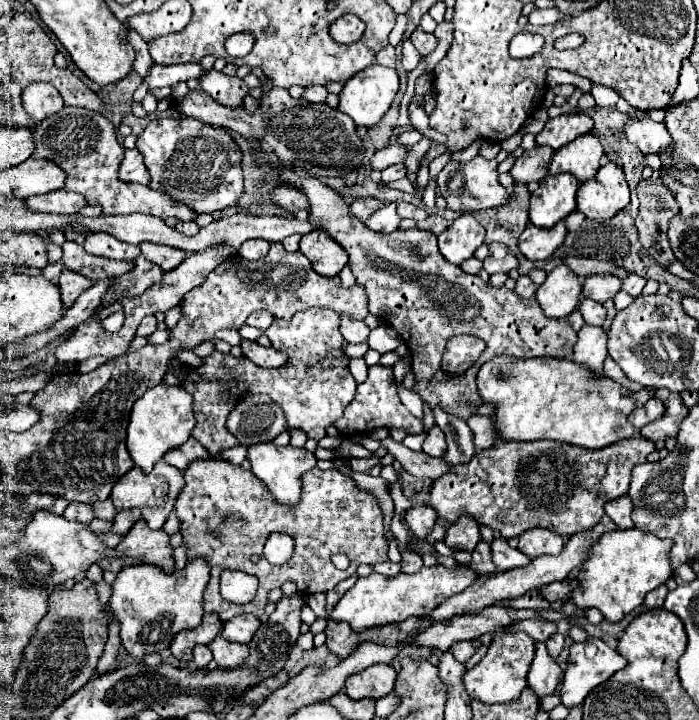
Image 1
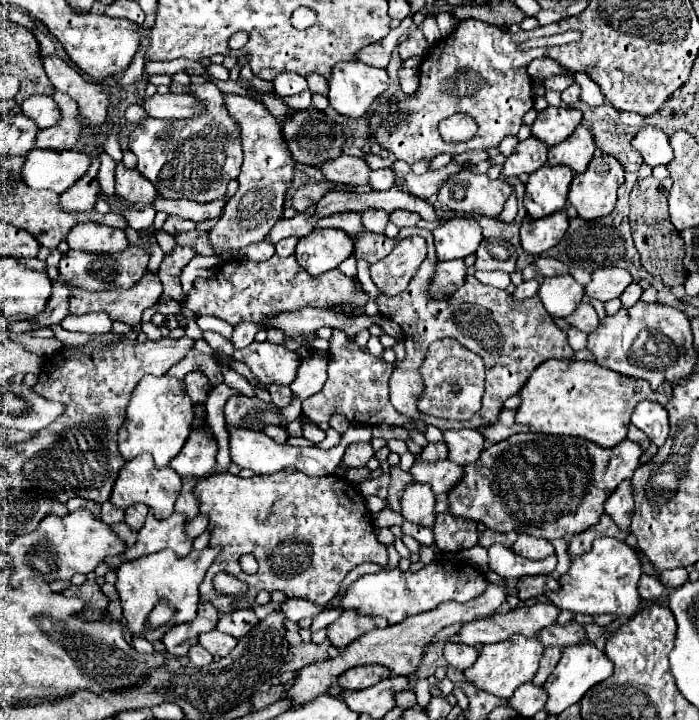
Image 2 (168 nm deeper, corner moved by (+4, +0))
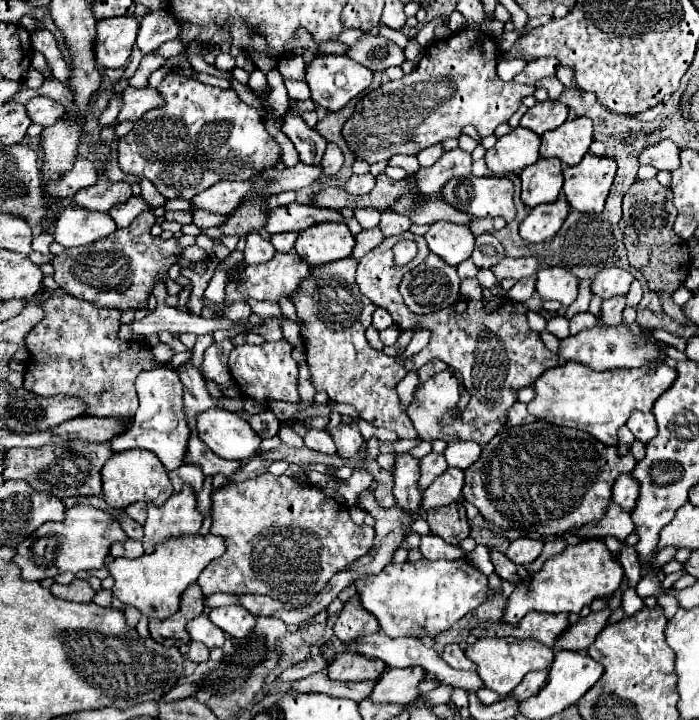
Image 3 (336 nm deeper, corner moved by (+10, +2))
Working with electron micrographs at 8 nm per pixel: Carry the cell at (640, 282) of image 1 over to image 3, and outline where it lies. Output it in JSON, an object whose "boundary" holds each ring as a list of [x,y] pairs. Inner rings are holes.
{"boundary":[[[616,296],[610,300],[604,300],[600,306],[600,322],[606,326],[618,326],[622,322],[622,310],[624,310],[626,298]]]}

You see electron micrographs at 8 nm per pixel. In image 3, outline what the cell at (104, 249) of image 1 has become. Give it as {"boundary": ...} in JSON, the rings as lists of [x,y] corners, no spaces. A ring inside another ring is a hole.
{"boundary":[[[68,206],[60,212],[60,218],[56,220],[56,242],[72,248],[72,246],[84,246],[92,244],[100,238],[106,238],[116,230],[110,214],[90,212],[80,206]]]}

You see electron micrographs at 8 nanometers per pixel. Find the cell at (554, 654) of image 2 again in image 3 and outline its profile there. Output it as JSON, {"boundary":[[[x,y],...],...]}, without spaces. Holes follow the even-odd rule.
{"boundary":[[[540,670],[540,672],[530,672],[524,676],[524,682],[520,682],[520,686],[516,686],[516,690],[512,692],[512,698],[516,700],[526,700],[530,698],[532,694],[536,694],[542,684],[546,682],[546,676],[548,676],[548,670]]]}

